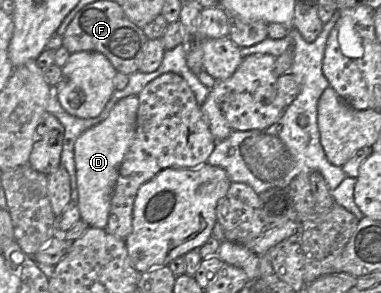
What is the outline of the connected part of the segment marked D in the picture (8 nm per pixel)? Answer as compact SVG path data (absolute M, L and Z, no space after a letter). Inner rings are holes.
M136 95L119 100L104 121L86 130L76 140L74 154L78 206L81 219L90 227L107 227L119 168L135 137L138 107Z

